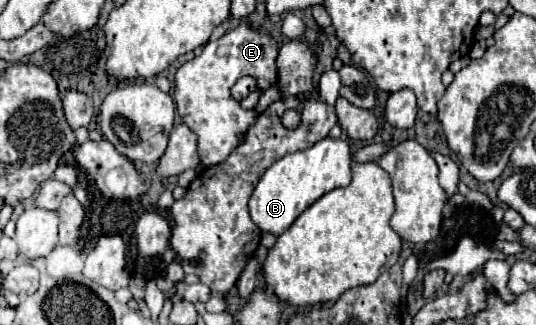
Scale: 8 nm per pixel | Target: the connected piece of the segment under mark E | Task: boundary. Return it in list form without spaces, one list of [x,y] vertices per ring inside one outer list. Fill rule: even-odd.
[[[238,24],[218,40],[210,40],[198,56],[184,62],[176,72],[174,100],[184,124],[198,136],[200,164],[210,168],[228,158],[232,148],[240,144],[246,130],[255,123],[256,110],[242,108],[230,94],[230,88],[242,76],[252,76],[258,88],[266,90],[276,82],[276,58],[278,40],[270,34],[254,30],[250,24]]]

